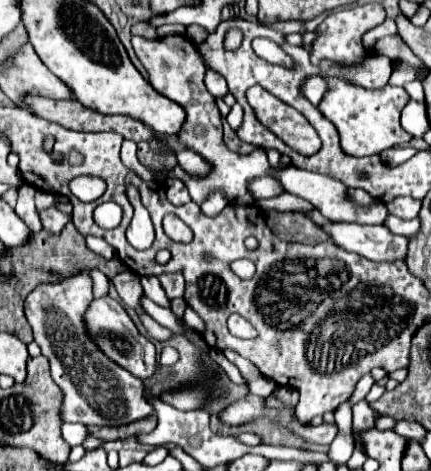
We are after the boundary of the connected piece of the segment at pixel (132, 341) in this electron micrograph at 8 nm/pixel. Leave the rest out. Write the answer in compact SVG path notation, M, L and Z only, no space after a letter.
M110 296L94 298L90 302L90 308L86 310L84 318L86 318L86 332L90 332L90 338L94 338L94 344L98 344L98 348L110 360L114 360L118 366L126 368L128 372L132 372L134 376L138 376L142 380L154 376L154 372L158 368L156 358L154 358L154 346L148 342L148 338L140 336L138 328L134 326L134 322L130 320L130 316L126 314L126 310L122 308L122 304L118 300L112 300Z

